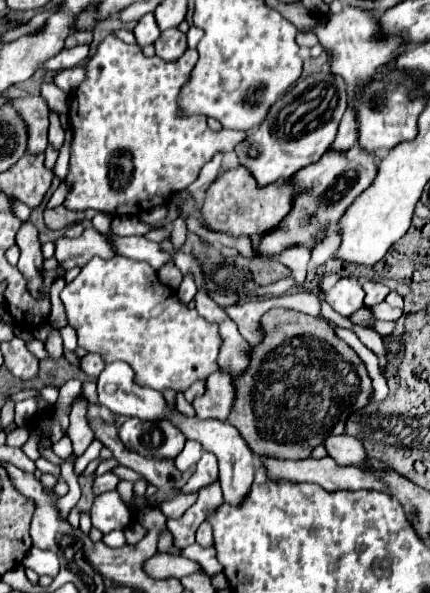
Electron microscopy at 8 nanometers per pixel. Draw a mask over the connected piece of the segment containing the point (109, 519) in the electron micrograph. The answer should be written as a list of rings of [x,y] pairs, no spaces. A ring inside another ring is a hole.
[[[108,491],[98,495],[94,499],[90,517],[92,517],[92,527],[100,529],[102,533],[110,533],[114,529],[126,529],[134,521],[132,509],[124,503],[124,499],[120,499],[118,491]]]

